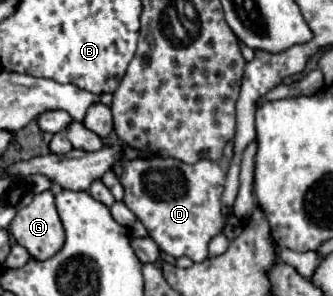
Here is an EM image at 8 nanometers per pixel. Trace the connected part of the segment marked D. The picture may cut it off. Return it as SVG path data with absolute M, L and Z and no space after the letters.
M145 158L145 162L117 162L113 170L125 188L125 206L145 224L161 252L173 258L187 256L193 262L203 262L209 256L209 240L223 230L221 194L225 170L219 162L185 164L175 158Z

